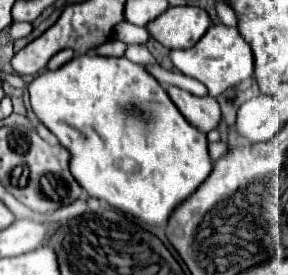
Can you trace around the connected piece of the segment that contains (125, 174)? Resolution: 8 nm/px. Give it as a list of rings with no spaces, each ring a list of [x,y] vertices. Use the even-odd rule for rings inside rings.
[[[77,55],[57,71],[37,75],[29,85],[31,105],[41,123],[71,153],[71,173],[89,197],[107,201],[149,225],[165,225],[173,209],[183,203],[211,173],[207,137],[195,129],[173,105],[167,91],[141,65],[125,57]]]

